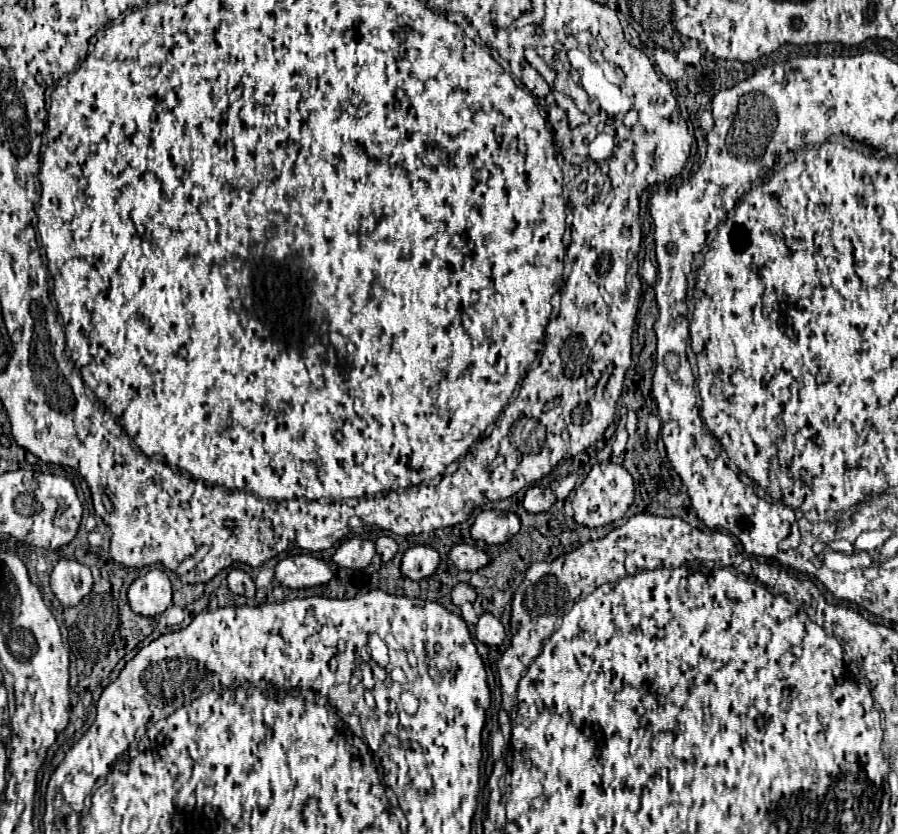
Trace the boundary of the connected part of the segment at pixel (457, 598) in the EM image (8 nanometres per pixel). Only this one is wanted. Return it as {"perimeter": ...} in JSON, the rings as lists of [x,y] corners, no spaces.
{"perimeter":[[[457,583],[457,585],[453,587],[453,591],[451,591],[451,601],[453,601],[457,607],[461,607],[461,605],[467,603],[467,601],[473,603],[475,597],[477,597],[475,589],[473,589],[471,585],[467,585],[467,583]]]}

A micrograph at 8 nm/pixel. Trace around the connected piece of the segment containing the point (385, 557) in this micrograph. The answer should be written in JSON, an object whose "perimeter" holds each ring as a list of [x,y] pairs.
{"perimeter":[[[387,535],[379,537],[379,539],[375,541],[375,547],[377,547],[377,553],[379,553],[381,561],[389,561],[389,559],[393,559],[395,553],[397,553],[397,543],[395,543],[395,539],[391,539],[391,537],[387,537]]]}

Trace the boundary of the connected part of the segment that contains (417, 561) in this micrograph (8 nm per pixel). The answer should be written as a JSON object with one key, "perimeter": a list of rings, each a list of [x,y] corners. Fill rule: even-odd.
{"perimeter":[[[415,545],[405,551],[401,559],[401,571],[413,581],[421,581],[435,573],[439,565],[439,553],[427,545]]]}

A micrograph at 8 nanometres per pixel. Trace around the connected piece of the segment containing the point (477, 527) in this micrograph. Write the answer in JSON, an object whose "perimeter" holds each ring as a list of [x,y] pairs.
{"perimeter":[[[481,511],[471,525],[471,537],[475,541],[485,541],[487,545],[507,543],[517,531],[519,517],[503,511]]]}

